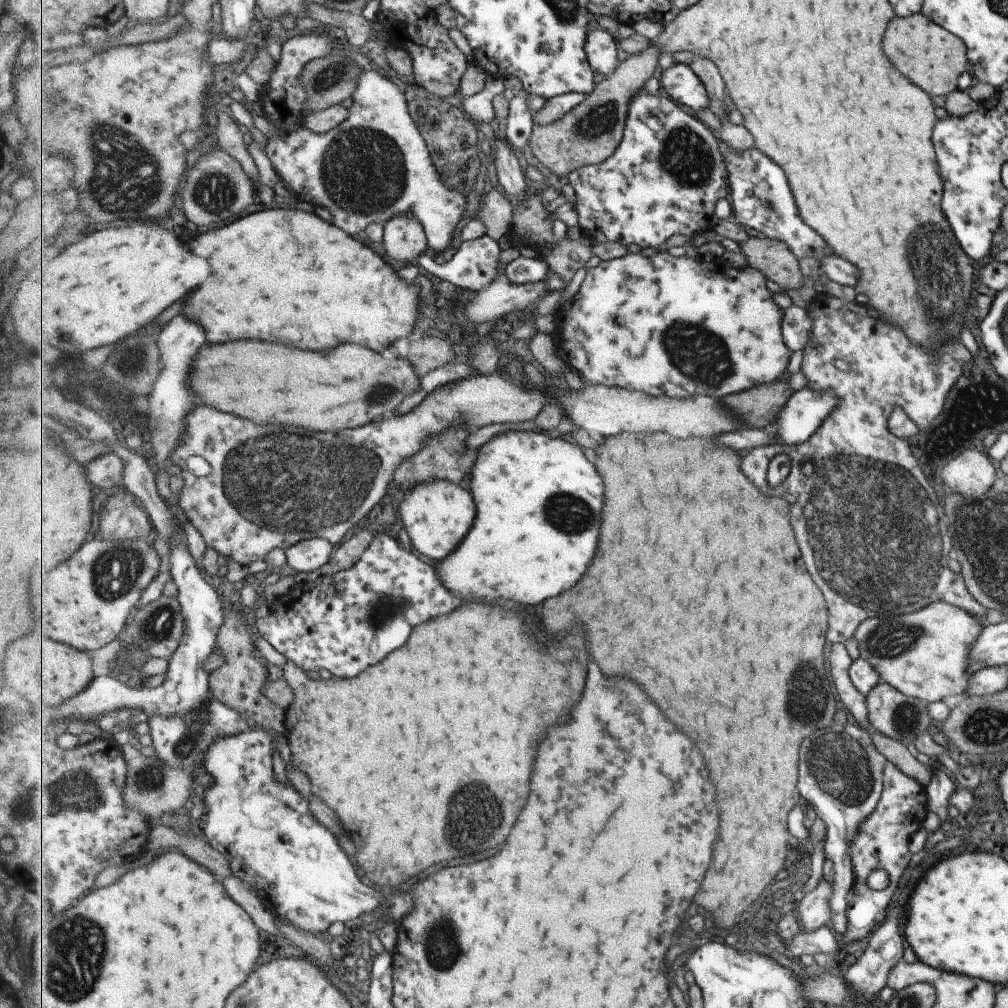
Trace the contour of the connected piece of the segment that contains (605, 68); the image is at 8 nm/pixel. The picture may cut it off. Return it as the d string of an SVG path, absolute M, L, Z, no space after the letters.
M594 29L587 40L587 52L595 70L608 76L613 75L621 65L618 60L620 45L618 37L605 30Z

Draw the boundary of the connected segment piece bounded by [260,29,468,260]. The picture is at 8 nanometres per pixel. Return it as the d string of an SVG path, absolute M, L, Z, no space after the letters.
M313 30L313 34L302 34L296 35L287 41L283 46L281 57L277 60L276 68L272 73L272 78L270 79L269 84L266 87L261 89L260 104L263 107L263 116L275 125L276 132L273 135L268 135L267 138L267 147L265 152L268 154L276 172L280 175L286 183L289 184L291 189L293 189L296 197L300 200L309 201L314 204L315 207L328 207L334 215L334 224L343 228L348 234L352 236L358 236L360 232L367 230L371 224L382 223L386 224L390 220L394 219L396 215L407 215L410 211L416 213L421 220L421 223L425 226L425 231L427 232L429 238L429 246L431 248L432 254L437 256L440 260L442 258L443 252L446 252L456 236L456 230L458 230L458 224L460 224L460 218L462 214L466 212L468 208L468 197L467 194L459 188L453 187L445 178L444 175L440 172L440 169L434 164L434 159L431 153L431 148L428 146L427 140L423 135L422 130L419 128L418 122L411 113L411 103L410 97L407 93L402 92L392 80L389 80L389 74L384 74L381 72L375 72L374 70L366 71L363 70L363 76L361 77L361 86L357 90L354 96L354 105L351 108L351 115L346 119L346 122L343 122L338 128L333 128L325 133L314 132L311 128L308 128L305 123L307 122L307 117L312 113L316 113L315 110L308 104L309 94L303 79L303 74L305 68L316 59L326 58L332 52L336 50L344 49L344 38L338 30Z

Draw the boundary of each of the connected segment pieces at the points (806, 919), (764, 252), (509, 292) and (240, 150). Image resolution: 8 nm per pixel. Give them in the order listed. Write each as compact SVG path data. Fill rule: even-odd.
M823 879L813 890L800 897L796 904L796 911L799 920L803 921L805 932L830 925L832 913L829 900L832 893L832 883Z
M758 235L740 243L740 246L749 264L763 270L779 290L804 286L805 276L800 271L800 257L788 243Z
M512 246L500 252L500 258L498 258L498 278L465 305L466 308L468 308L468 316L470 316L472 322L476 322L478 325L482 322L491 323L498 320L498 318L502 318L502 316L508 314L508 312L514 312L514 310L522 310L524 308L533 308L536 304L539 304L541 301L540 298L544 298L549 294L548 288L550 288L550 284L546 281L519 285L512 281L506 274L507 265L520 256L519 248Z
M226 109L219 114L218 119L218 144L222 145L234 158L240 160L246 172L254 181L258 180L260 178L260 168L258 168L256 160L252 158L252 154L248 150L246 129Z

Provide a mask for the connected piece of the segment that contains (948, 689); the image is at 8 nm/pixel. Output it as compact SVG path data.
M934 601L916 612L903 613L900 616L868 617L860 623L852 637L858 640L859 656L874 667L882 682L890 684L906 696L922 699L926 703L949 699L953 702L953 699L962 698L967 692L972 676L968 672L971 661L969 650L987 624L986 620L977 621L974 615L955 604Z

